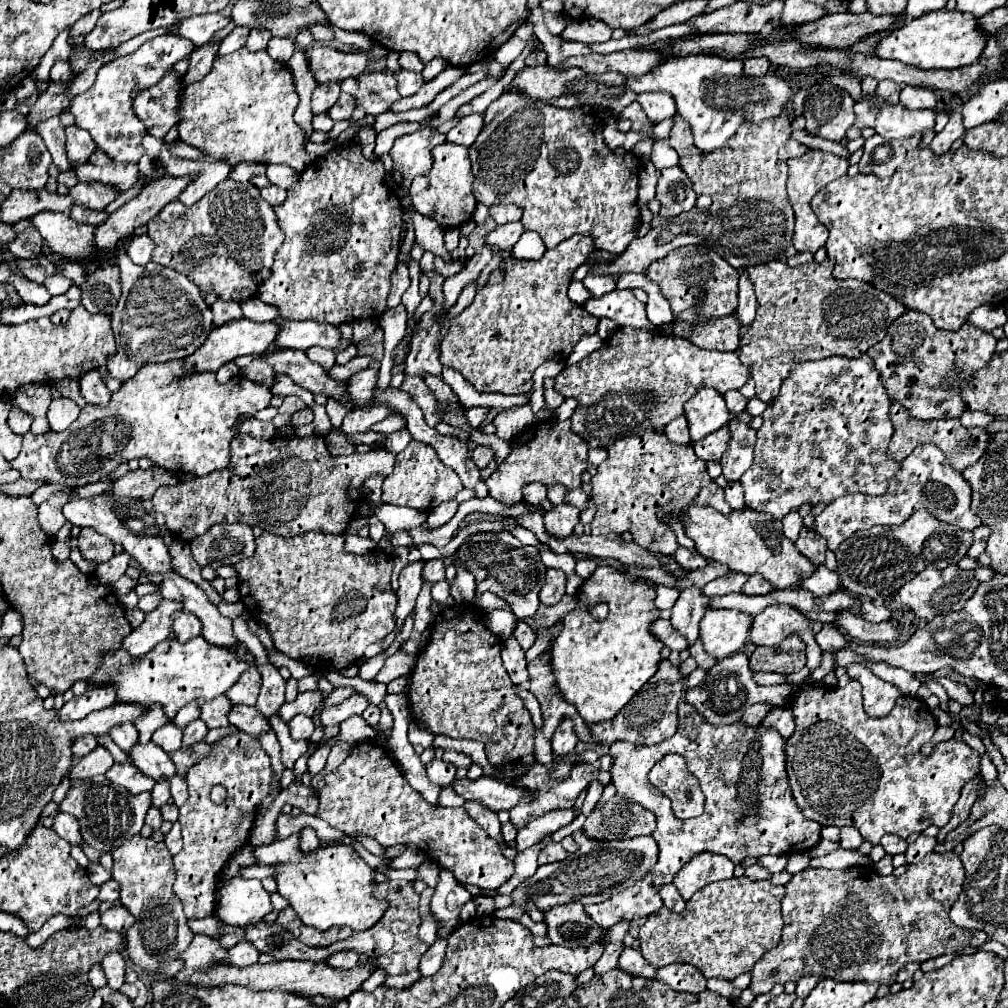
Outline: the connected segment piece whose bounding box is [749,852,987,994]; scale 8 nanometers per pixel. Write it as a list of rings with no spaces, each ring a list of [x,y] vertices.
[[[929,852],[919,864],[911,864],[903,876],[881,876],[871,866],[853,866],[853,868],[843,868],[843,870],[805,868],[805,870],[793,874],[791,882],[785,884],[785,896],[781,900],[781,912],[783,912],[783,920],[785,920],[783,938],[775,948],[765,952],[755,962],[755,968],[749,972],[751,974],[749,990],[753,994],[767,994],[775,984],[797,982],[801,976],[807,976],[807,974],[817,974],[819,978],[831,978],[831,980],[837,980],[837,982],[869,982],[869,984],[879,984],[879,986],[891,986],[897,980],[897,972],[909,962],[925,962],[925,960],[937,958],[941,954],[957,952],[959,948],[965,948],[965,946],[983,946],[983,942],[987,940],[985,932],[981,932],[981,930],[963,930],[963,928],[957,928],[949,920],[949,910],[951,910],[953,902],[957,900],[957,896],[963,888],[963,880],[965,880],[965,870],[963,870],[959,854],[955,854],[955,852],[943,852],[943,854]]]

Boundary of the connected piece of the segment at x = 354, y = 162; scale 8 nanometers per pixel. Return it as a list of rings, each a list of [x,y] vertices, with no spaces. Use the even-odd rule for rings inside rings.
[[[347,142],[335,146],[323,158],[313,160],[299,180],[287,188],[283,204],[273,206],[277,224],[285,234],[281,250],[275,254],[273,274],[259,288],[259,300],[279,306],[281,316],[289,320],[315,320],[329,324],[355,322],[361,318],[377,320],[385,308],[391,292],[391,274],[395,270],[403,210],[399,198],[395,198],[385,184],[385,168],[381,160],[369,160],[361,154],[359,142]]]

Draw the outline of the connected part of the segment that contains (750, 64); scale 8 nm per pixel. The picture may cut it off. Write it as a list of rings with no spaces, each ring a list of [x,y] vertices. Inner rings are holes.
[[[747,58],[743,70],[747,76],[763,76],[769,72],[769,66],[771,62],[767,58]]]

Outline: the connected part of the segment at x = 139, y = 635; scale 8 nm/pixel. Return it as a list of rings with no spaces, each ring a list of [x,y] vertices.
[[[163,600],[153,612],[145,616],[145,622],[135,628],[125,640],[123,650],[131,652],[131,656],[145,656],[155,648],[159,642],[163,642],[171,632],[171,614],[181,610],[181,604],[175,600]]]

